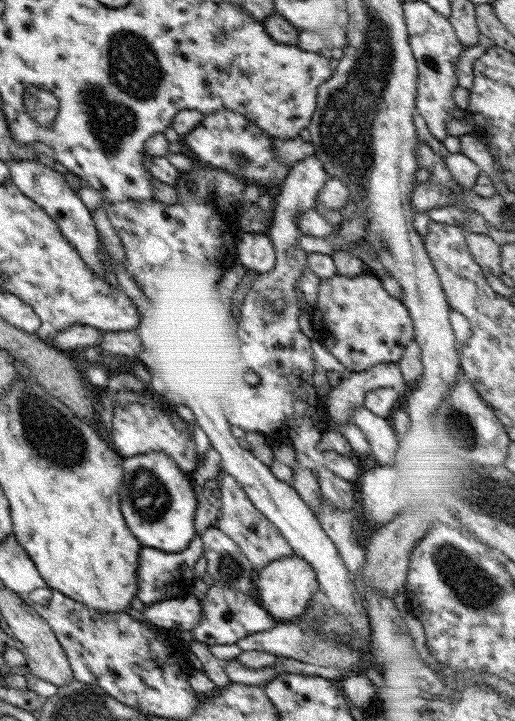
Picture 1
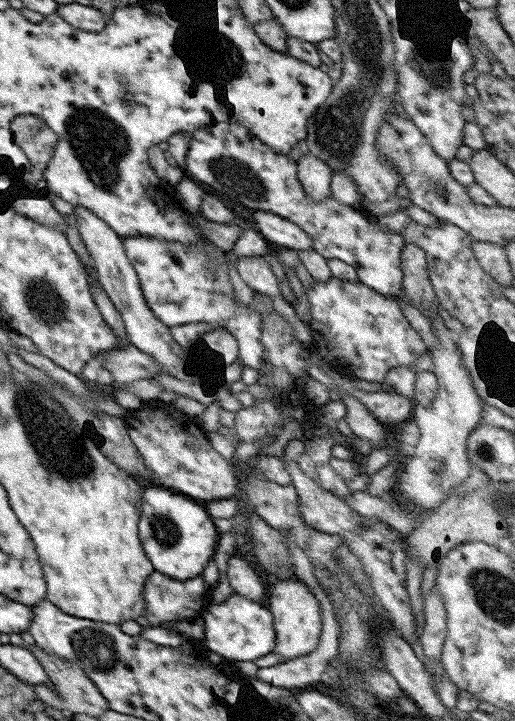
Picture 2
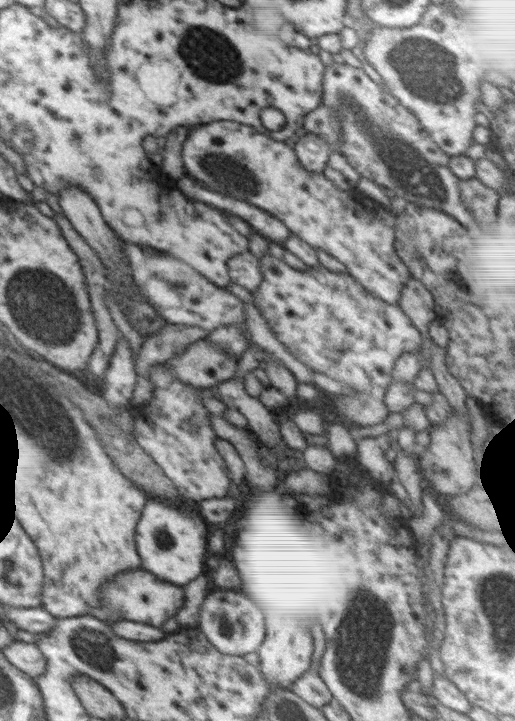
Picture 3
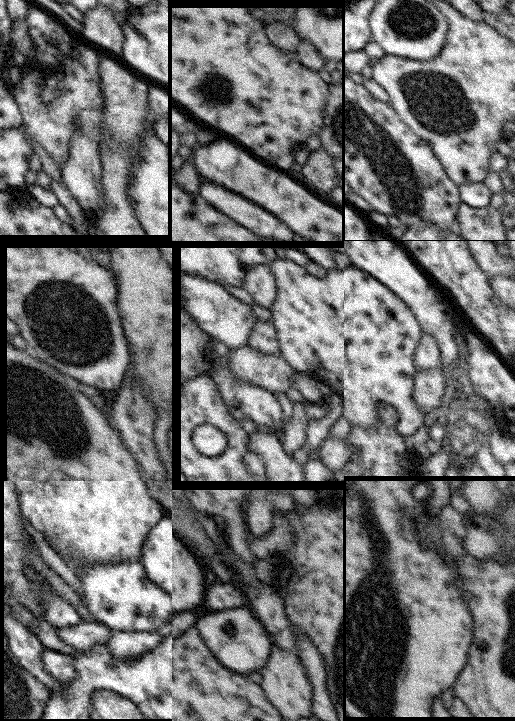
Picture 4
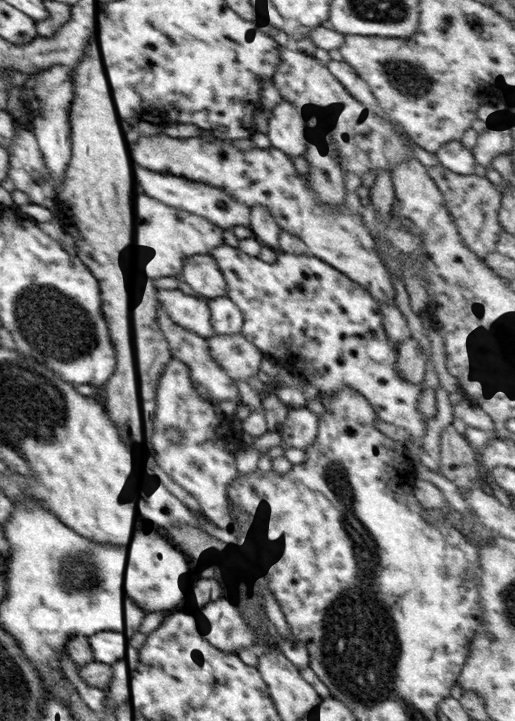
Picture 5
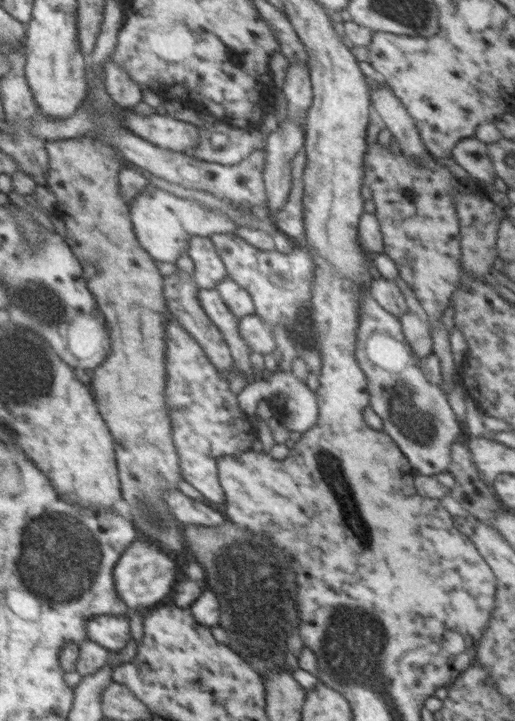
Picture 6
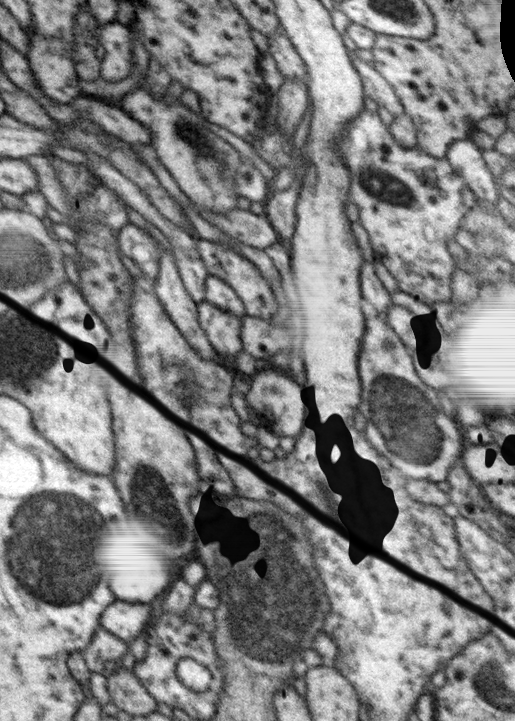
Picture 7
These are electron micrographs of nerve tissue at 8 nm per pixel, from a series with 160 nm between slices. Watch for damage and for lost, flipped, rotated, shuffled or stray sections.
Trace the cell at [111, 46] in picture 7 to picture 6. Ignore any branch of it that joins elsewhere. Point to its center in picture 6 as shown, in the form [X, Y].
[126, 92]

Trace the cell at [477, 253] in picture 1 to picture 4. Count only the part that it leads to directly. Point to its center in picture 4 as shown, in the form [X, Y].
[507, 290]

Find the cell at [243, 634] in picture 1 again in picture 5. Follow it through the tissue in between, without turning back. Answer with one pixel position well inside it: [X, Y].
[222, 623]

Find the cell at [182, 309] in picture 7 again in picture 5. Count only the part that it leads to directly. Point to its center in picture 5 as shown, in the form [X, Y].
[213, 384]

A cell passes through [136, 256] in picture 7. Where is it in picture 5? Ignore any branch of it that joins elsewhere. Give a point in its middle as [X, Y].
[156, 239]

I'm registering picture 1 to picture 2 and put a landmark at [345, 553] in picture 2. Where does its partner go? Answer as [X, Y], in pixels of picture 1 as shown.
[324, 536]

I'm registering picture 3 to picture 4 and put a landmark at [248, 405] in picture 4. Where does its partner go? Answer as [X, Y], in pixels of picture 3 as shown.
[223, 388]

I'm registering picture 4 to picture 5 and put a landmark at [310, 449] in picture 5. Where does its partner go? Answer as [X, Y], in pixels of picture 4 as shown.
[338, 462]

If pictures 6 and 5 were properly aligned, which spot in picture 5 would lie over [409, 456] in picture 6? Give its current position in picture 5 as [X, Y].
[407, 458]

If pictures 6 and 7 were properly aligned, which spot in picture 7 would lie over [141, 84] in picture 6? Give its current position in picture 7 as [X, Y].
[137, 90]

